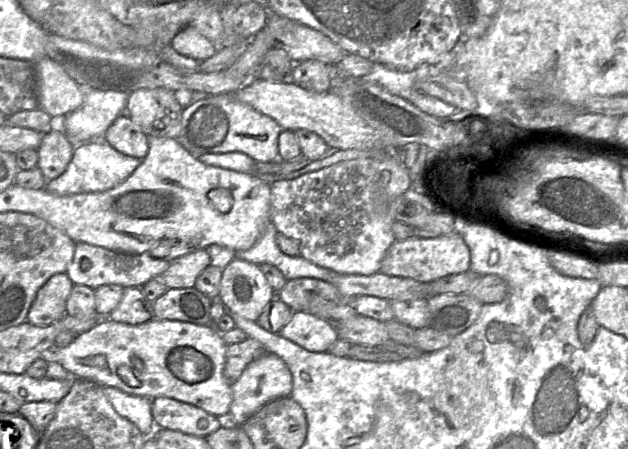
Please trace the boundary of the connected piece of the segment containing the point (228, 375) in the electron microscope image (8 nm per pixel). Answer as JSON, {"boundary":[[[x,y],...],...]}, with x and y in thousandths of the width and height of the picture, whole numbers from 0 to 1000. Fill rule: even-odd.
{"boundary":[[[395,751],[384,764],[363,768],[355,829],[361,851],[365,855],[376,851],[400,806],[425,784],[419,766]]]}

